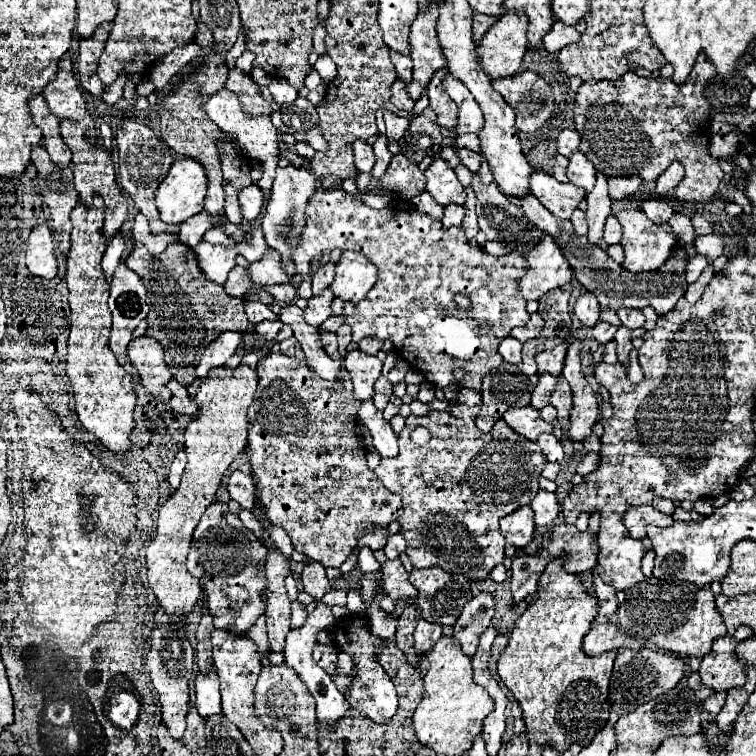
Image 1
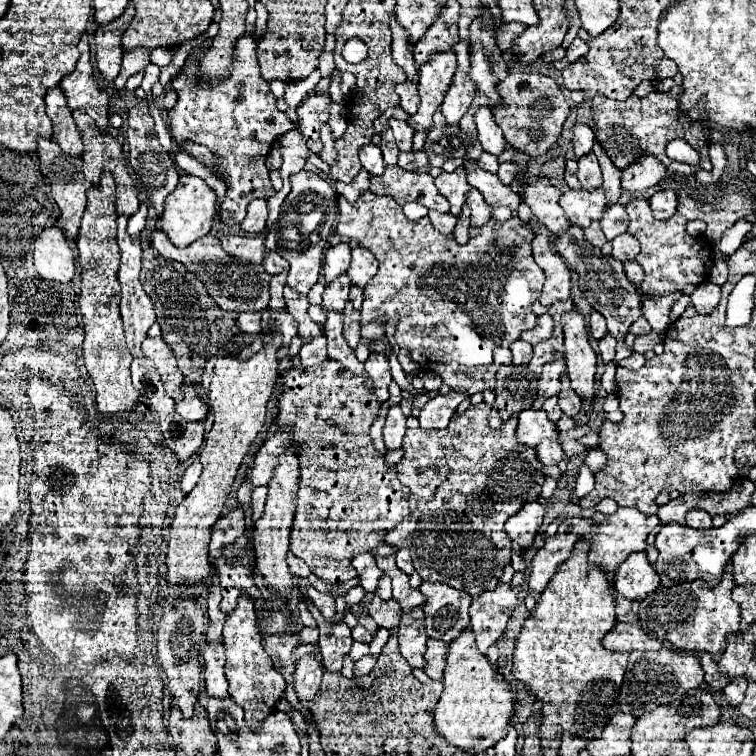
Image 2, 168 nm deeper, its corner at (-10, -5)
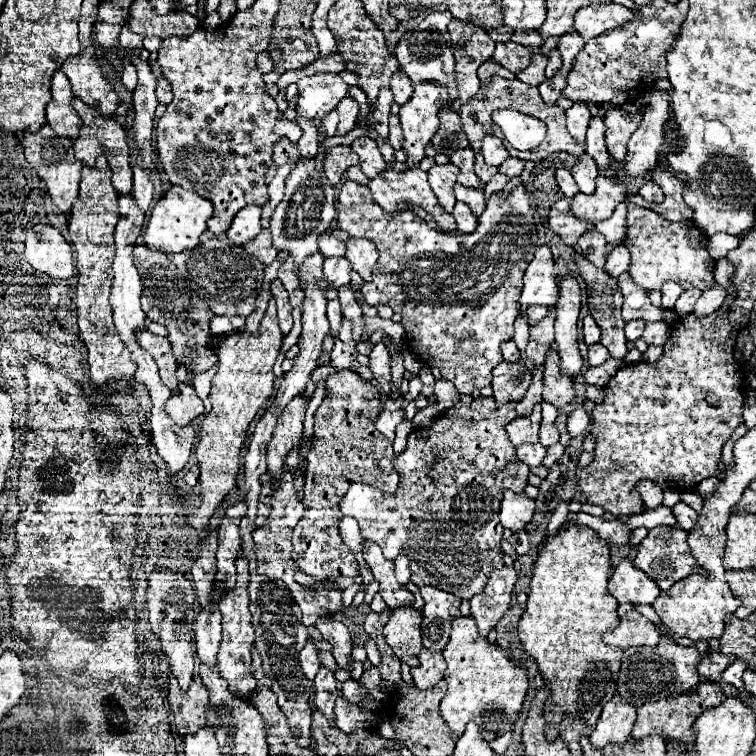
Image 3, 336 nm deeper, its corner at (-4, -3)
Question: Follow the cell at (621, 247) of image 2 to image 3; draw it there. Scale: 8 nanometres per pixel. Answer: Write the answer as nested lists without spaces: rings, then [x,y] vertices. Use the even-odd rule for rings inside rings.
[[[620,243],[620,245],[616,245],[616,247],[610,251],[604,269],[606,269],[612,277],[618,277],[620,273],[628,271],[628,265],[630,265],[630,251],[626,249],[626,245]]]

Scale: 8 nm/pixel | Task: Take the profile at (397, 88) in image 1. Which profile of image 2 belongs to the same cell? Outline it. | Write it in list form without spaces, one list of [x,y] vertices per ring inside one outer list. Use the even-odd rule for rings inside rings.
[[[408,79],[396,87],[396,93],[400,95],[400,107],[408,113],[414,115],[420,105],[420,95],[418,95],[418,85],[414,79]]]

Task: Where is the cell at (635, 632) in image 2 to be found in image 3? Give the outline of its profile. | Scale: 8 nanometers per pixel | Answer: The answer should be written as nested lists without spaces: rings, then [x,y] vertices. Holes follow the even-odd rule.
[[[628,611],[616,629],[604,633],[604,643],[620,649],[628,649],[632,645],[656,645],[660,641],[660,631],[636,611]]]

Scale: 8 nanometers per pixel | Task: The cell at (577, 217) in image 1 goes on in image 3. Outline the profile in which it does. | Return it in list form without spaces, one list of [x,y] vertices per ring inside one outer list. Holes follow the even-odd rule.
[[[596,229],[586,231],[580,239],[578,239],[578,247],[580,251],[596,265],[596,267],[604,267],[606,263],[606,241],[604,235],[598,233]]]

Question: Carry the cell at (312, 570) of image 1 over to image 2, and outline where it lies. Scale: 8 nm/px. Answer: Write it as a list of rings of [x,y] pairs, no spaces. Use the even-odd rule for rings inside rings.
[[[306,587],[306,593],[310,601],[316,605],[316,609],[322,613],[326,621],[332,621],[336,617],[336,607],[334,607],[334,597],[330,593],[320,593],[314,587]]]

